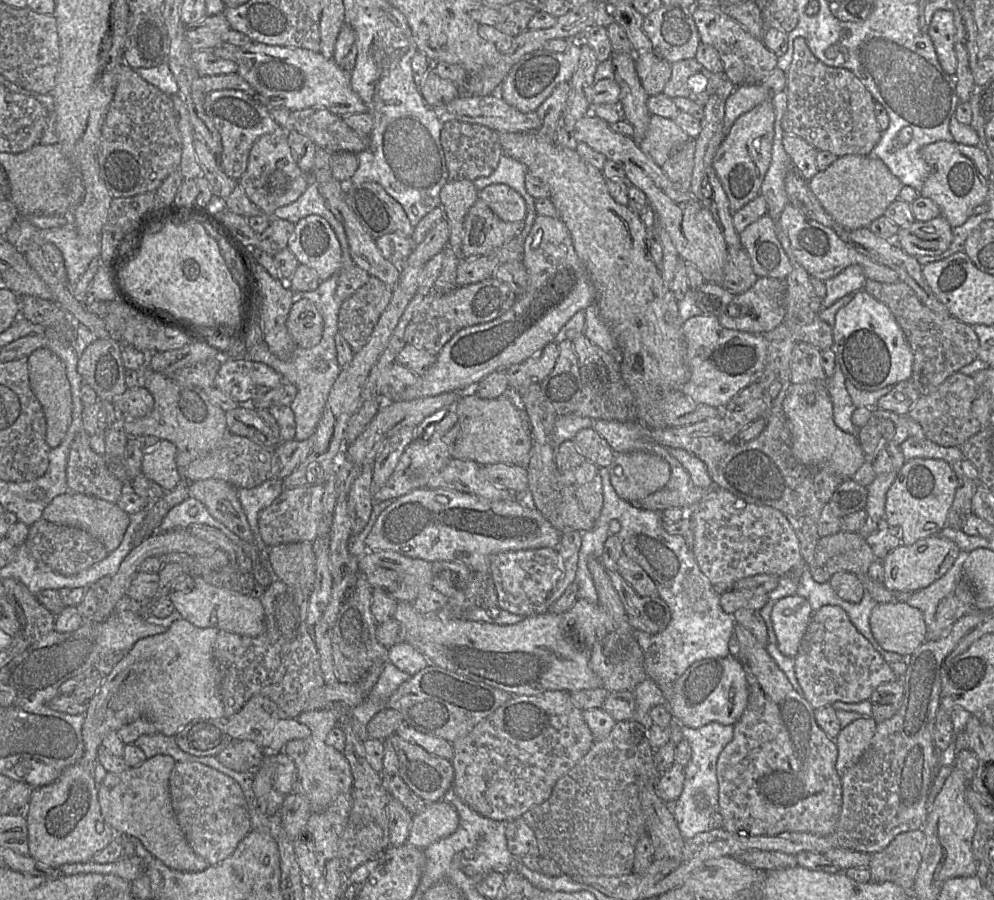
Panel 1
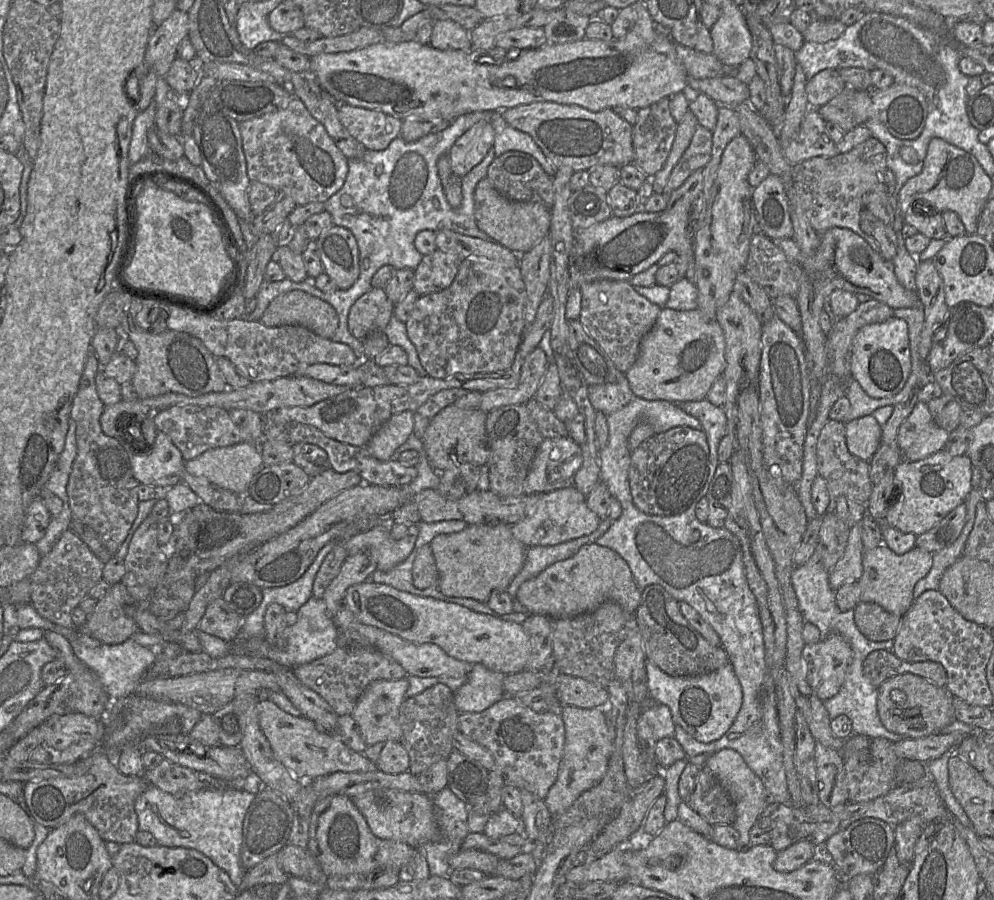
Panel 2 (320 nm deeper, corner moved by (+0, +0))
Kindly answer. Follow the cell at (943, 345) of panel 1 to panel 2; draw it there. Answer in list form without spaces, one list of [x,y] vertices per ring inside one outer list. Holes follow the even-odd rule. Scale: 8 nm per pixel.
[[[866,207],[860,211],[860,227],[874,238],[880,246],[880,255],[886,260],[893,260],[897,252],[897,237],[893,227],[885,224]]]

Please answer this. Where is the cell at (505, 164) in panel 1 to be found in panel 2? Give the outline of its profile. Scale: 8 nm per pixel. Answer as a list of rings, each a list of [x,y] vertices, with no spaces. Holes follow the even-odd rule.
[[[496,112],[494,118],[492,127],[495,133],[494,149],[496,157],[512,150],[521,151],[533,156],[549,176],[555,176],[557,169],[529,134],[508,125],[500,112]]]

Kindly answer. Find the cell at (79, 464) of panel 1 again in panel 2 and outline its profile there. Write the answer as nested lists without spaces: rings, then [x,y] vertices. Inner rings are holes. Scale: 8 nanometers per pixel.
[[[92,349],[89,351],[84,370],[79,382],[78,391],[73,399],[70,418],[76,423],[77,455],[72,464],[72,470],[66,487],[69,498],[69,506],[72,520],[92,528],[99,536],[106,549],[114,555],[125,540],[131,525],[138,512],[138,487],[140,483],[133,477],[130,466],[130,454],[128,449],[115,438],[105,435],[101,429],[100,417],[104,411],[104,404],[100,400],[95,386],[96,374],[100,370],[100,364]]]

